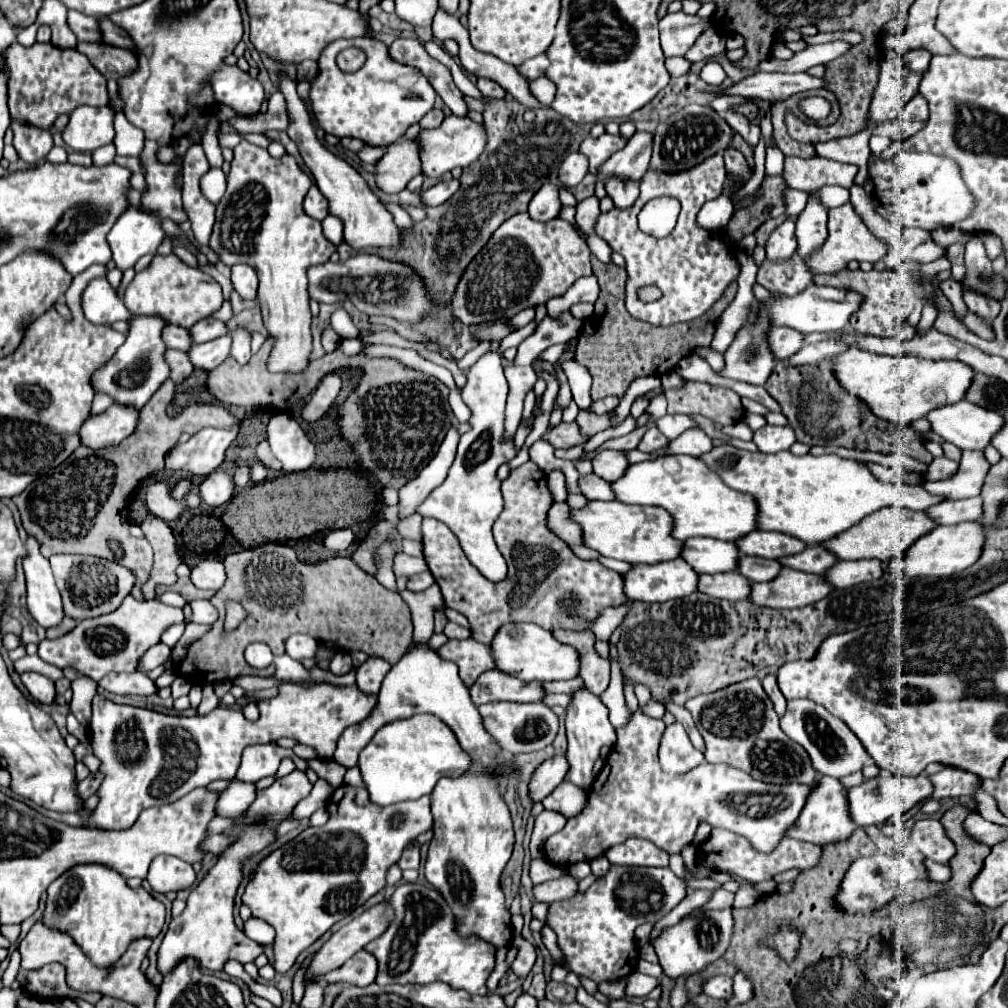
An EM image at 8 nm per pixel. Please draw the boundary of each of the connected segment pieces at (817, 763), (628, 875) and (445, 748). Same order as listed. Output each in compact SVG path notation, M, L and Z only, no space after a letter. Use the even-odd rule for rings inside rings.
M792 700L788 702L786 714L780 718L780 726L788 738L804 746L812 760L812 768L818 774L842 778L854 772L860 772L866 766L866 750L860 744L858 736L836 716L832 716L824 706L812 700Z
M612 864L608 874L598 878L586 894L578 892L570 900L552 902L546 924L558 934L558 944L568 960L566 968L600 984L634 972L638 960L634 930L640 924L664 918L684 896L686 886L670 868Z
M416 714L382 726L360 752L358 768L372 802L386 806L428 796L444 776L462 776L472 768L472 758L456 740L456 734L432 714ZM464 768L464 770L460 770Z

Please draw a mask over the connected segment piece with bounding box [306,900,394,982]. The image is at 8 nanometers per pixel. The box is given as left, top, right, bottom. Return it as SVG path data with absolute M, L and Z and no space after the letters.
M388 900L368 908L364 914L360 914L358 918L354 918L352 922L348 922L346 926L342 926L338 932L332 934L332 938L314 954L314 960L308 968L308 974L306 974L306 980L312 982L312 974L324 974L324 972L330 972L330 970L336 970L340 968L348 958L352 958L356 952L364 950L368 942L372 942L374 938L378 938L380 934L384 934L388 930L388 926L394 922L394 910L390 906Z

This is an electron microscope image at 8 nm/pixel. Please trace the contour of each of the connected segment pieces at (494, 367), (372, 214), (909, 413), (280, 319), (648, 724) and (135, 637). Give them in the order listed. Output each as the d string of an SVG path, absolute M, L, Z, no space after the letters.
M531 321L526 327L510 333L501 340L498 350L481 356L478 362L466 372L468 382L460 392L462 392L462 400L472 410L472 418L470 418L472 430L462 434L456 460L450 466L446 480L440 484L440 488L434 488L430 496L416 508L420 516L444 520L444 524L448 524L450 530L454 530L454 534L458 536L460 546L466 552L468 560L492 582L500 582L506 578L504 556L500 554L492 538L492 524L504 510L504 500L500 488L490 488L492 482L486 482L486 478L494 478L498 466L514 458L514 446L498 442L504 432L504 406L508 394L508 384L502 374L500 355L508 347L519 346L535 329L536 324Z
M282 74L280 76L280 92L288 98L288 114L292 114L292 126L286 132L296 142L306 168L314 176L316 186L320 188L320 192L330 202L330 214L338 216L344 222L344 240L356 250L368 248L368 246L394 246L394 244L398 244L400 242L400 230L394 224L392 214L372 194L366 180L356 172L356 168L352 168L346 160L332 154L316 138L308 110L306 110L304 102L300 100L300 96L296 94L296 82L292 82L288 76Z
M858 348L832 356L826 360L826 364L834 370L836 378L840 378L842 386L848 392L868 402L870 410L878 418L900 424L900 426L906 426L918 418L924 418L930 410L962 400L974 378L974 370L964 362L926 360L914 354L882 356L882 354L874 354L874 352L866 352Z
M242 140L234 148L234 160L228 174L228 188L222 200L216 206L216 224L210 238L210 248L218 252L224 264L238 264L244 262L256 268L260 278L258 288L258 304L262 308L264 326L276 338L274 350L268 358L268 368L272 372L300 372L308 364L308 354L312 350L312 334L310 334L310 306L308 306L308 280L306 270L316 264L328 262L330 254L336 246L324 238L322 224L310 216L306 216L302 202L312 186L310 176L302 172L294 156L286 154L282 158L272 158L266 148L254 146Z
M634 712L628 726L616 730L618 742L612 748L602 772L598 774L598 778L594 780L594 784L588 792L586 808L576 818L570 818L560 832L552 834L546 840L544 856L552 864L570 866L570 864L576 864L582 860L590 862L590 860L602 856L614 844L624 842L624 838L628 838L628 836L648 838L648 840L656 842L656 846L660 846L668 854L680 854L682 848L694 840L694 832L696 832L696 826L700 820L706 820L712 826L724 826L726 830L732 830L732 832L744 836L754 846L754 850L762 852L762 854L774 852L776 846L786 838L786 832L792 828L796 818L800 816L800 812L806 804L806 798L814 790L816 782L784 784L784 786L766 784L766 782L754 780L752 776L740 772L740 770L734 770L732 766L708 764L708 762L702 762L688 774L666 776L660 770L660 762L658 762L658 746L660 746L664 728L666 728L666 724L662 720L648 718L642 712Z
M126 596L118 610L98 618L82 620L62 638L42 640L38 646L38 656L48 664L58 666L60 670L72 666L98 682L108 672L134 672L138 658L160 642L160 636L168 626L180 622L184 622L182 608L162 604L158 598L136 600L134 596Z

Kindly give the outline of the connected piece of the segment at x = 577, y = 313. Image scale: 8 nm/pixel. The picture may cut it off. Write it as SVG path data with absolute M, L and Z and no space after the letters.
M582 302L582 304L574 304L570 310L572 310L572 316L574 316L574 318L578 318L578 320L586 320L586 318L592 314L594 306L588 304L588 302Z

